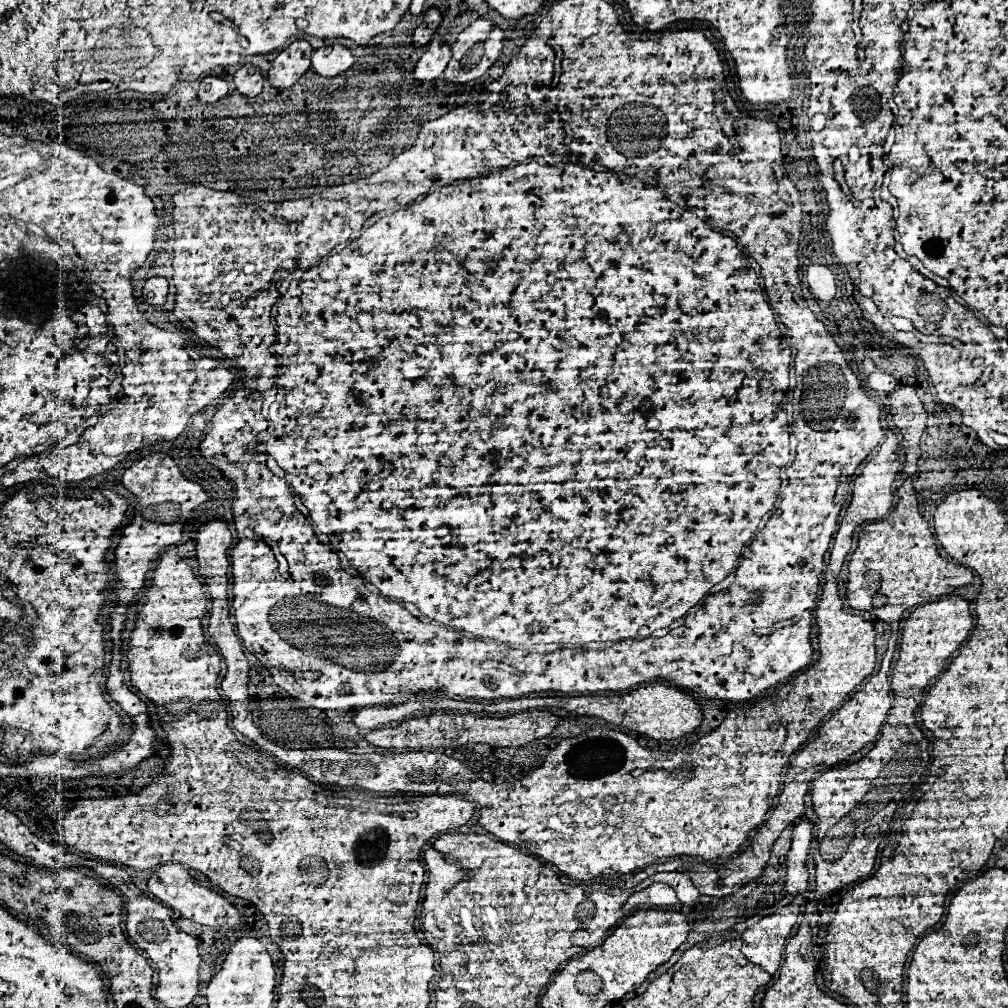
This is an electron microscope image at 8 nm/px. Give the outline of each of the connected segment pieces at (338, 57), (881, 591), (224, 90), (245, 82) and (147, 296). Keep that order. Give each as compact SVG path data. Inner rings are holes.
M330 44L312 54L312 70L320 76L334 78L354 64L354 56L342 44Z
M906 478L896 492L894 510L860 530L858 548L848 562L846 598L850 608L866 610L898 630L898 622L906 610L930 602L926 598L952 594L956 588L970 584L972 578L974 574L970 568L944 558L938 550L930 524L918 510L912 478Z
M206 76L200 82L200 90L198 90L198 100L204 104L212 104L222 100L228 94L228 82L224 78L218 76Z
M254 64L240 66L234 74L234 86L246 98L258 96L262 92L262 74L260 74L260 70Z
M150 278L144 284L144 302L148 304L164 304L166 296L168 296L168 280L166 278Z

